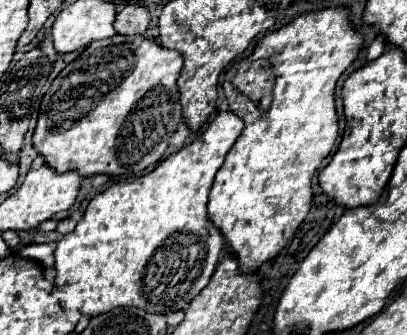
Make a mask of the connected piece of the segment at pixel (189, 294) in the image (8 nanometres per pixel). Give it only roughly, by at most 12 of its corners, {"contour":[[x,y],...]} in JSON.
{"contour":[[219,112],[111,184],[57,242],[61,306],[185,310],[225,238],[207,196],[243,120]]}

